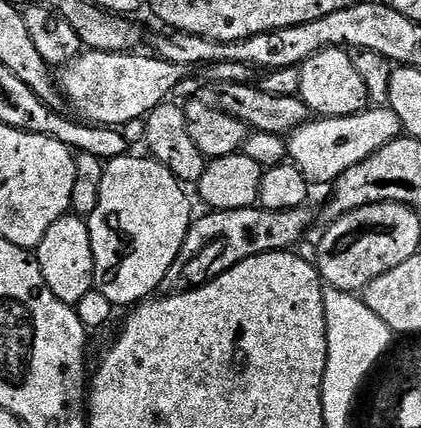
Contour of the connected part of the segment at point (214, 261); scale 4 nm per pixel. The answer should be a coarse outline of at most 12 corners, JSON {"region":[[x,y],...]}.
{"region":[[259,205],[193,217],[160,290],[291,251],[316,214]]}

